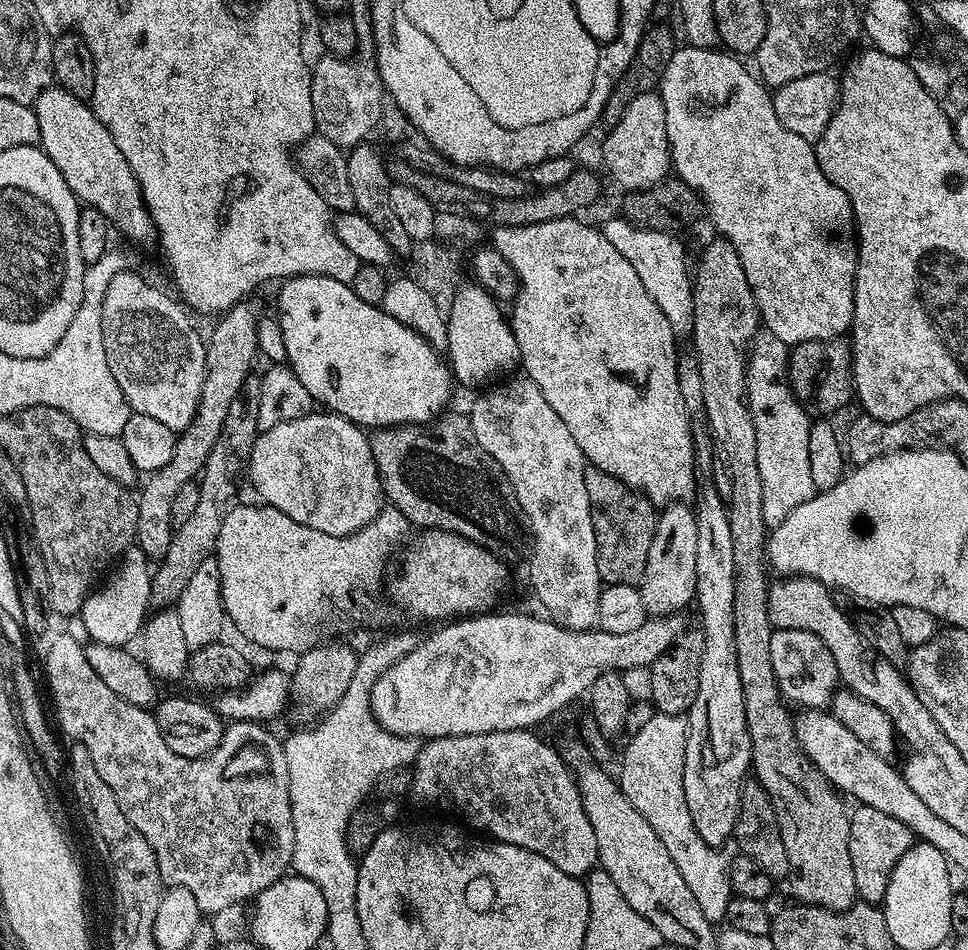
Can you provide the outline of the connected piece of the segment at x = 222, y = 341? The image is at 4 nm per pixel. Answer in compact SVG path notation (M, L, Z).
M241 302L228 309L227 312L217 319L220 321L217 322L216 329L209 336L206 336L204 346L204 381L202 382L200 401L196 407L194 418L190 422L190 426L186 426L183 432L177 435L174 454L170 454L170 462L166 462L166 466L162 466L157 472L151 473L145 479L148 481L145 482L144 489L138 492L136 502L138 506L136 544L144 551L144 555L149 558L162 558L166 554L174 531L174 517L172 515L174 498L178 498L178 490L182 490L182 486L193 483L200 473L203 472L206 458L210 458L210 450L214 450L214 442L218 442L218 434L222 434L222 422L226 422L226 413L230 411L230 405L233 404L234 398L238 398L246 378L253 371L252 359L258 356L258 330L256 329L258 314L256 314L255 306L248 303Z

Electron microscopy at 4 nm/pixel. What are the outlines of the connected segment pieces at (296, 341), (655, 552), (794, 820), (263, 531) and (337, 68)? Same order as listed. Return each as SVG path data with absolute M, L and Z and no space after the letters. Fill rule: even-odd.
M303 275L289 276L279 288L275 315L286 346L286 364L317 405L354 421L365 430L394 428L397 424L427 425L445 411L444 403L454 389L449 365L436 357L437 349L414 329L396 321L382 307L362 302L354 294L351 283Z
M673 502L663 505L656 518L656 533L650 542L644 578L640 581L640 597L649 617L671 616L683 613L684 607L698 593L696 563L698 562L698 530L696 513L687 503Z
M748 560L736 575L742 576L740 592L731 591L730 596L734 600L738 678L742 680L746 730L752 747L751 771L756 783L766 790L776 811L782 846L786 846L788 859L786 884L792 887L795 899L801 904L812 904L831 912L844 912L858 900L854 866L850 862L850 812L840 801L843 800L841 793L808 761L808 756L797 744L793 717L788 717L789 709L782 703L770 666L770 638L774 629L768 617L770 584L765 581L765 569L756 572L756 564Z
M232 506L224 513L222 530L216 539L214 557L220 567L220 602L223 615L233 620L236 630L252 642L265 644L296 644L296 612L308 612L316 604L316 580L332 576L336 552L348 552L351 539L344 538L336 548L339 536L322 534L294 522L276 508L267 506Z
M373 24L368 25L368 56L364 52L354 52L352 60L335 58L324 54L311 69L312 76L328 76L324 84L316 84L316 105L314 118L315 131L330 138L340 148L351 150L365 139L368 131L375 129L379 115L386 103L386 93L380 83L380 73L376 69L376 40L373 37ZM336 76L336 80L332 80Z

